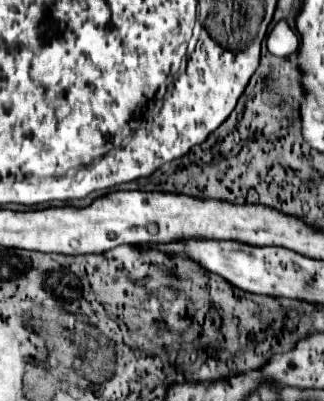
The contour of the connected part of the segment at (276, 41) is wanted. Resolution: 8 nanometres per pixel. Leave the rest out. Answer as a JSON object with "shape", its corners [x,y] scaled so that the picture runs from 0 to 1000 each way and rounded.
{"shape":[[[867,47],[843,67],[843,77],[824,92],[824,117],[849,142],[892,142],[923,127],[923,87],[886,57],[886,47]]]}

